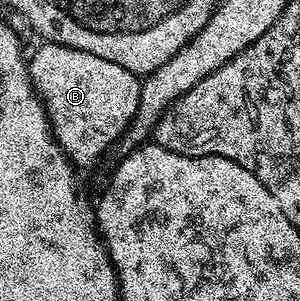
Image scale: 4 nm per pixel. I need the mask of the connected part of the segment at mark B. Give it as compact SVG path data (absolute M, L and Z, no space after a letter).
M47 42L39 46L28 60L28 73L44 103L60 151L68 155L77 169L83 170L98 163L108 147L123 137L138 110L141 77L118 66L118 62L106 62L106 58L86 50Z

